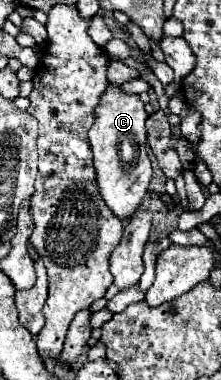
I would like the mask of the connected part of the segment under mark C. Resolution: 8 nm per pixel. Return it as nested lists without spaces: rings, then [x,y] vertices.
[[[108,85],[102,103],[96,107],[96,123],[88,131],[94,153],[96,185],[104,203],[122,221],[128,221],[138,211],[152,179],[152,165],[146,147],[146,119],[148,113],[138,95],[128,95],[120,91],[118,85]]]

